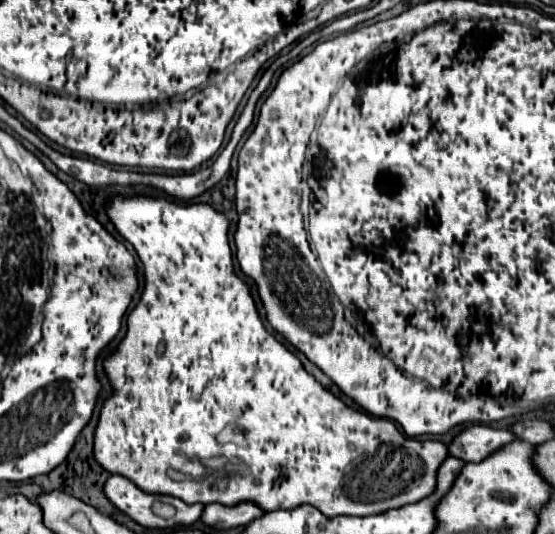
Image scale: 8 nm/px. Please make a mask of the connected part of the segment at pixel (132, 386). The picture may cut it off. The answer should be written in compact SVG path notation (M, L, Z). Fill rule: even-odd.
M115 195L109 197L105 205L105 213L119 231L119 235L131 243L137 251L137 257L143 265L145 275L145 287L141 293L139 303L127 317L127 333L117 345L117 349L103 359L103 371L109 377L109 385L113 389L111 397L105 399L99 423L95 427L95 443L93 443L93 459L111 475L123 475L129 481L133 481L141 491L153 493L153 495L171 495L185 503L221 503L227 507L239 505L239 503L253 503L265 513L277 511L277 509L295 509L303 503L317 507L325 517L335 515L357 515L365 517L371 513L383 513L387 509L397 509L399 505L415 503L431 493L435 489L435 473L439 465L447 459L447 447L441 441L419 441L403 435L393 421L371 417L359 409L353 409L345 405L339 397L335 397L329 389L325 389L313 375L309 375L301 361L265 329L263 319L259 317L257 305L251 295L249 283L245 283L233 267L231 247L229 247L229 221L223 213L215 211L209 203L177 203L165 197L151 197L151 195L133 195L123 197ZM235 421L235 425L241 425L241 431L247 439L247 447L239 447L235 443L219 443L213 435L219 435L227 423ZM167 471L179 471L179 481L171 479Z

